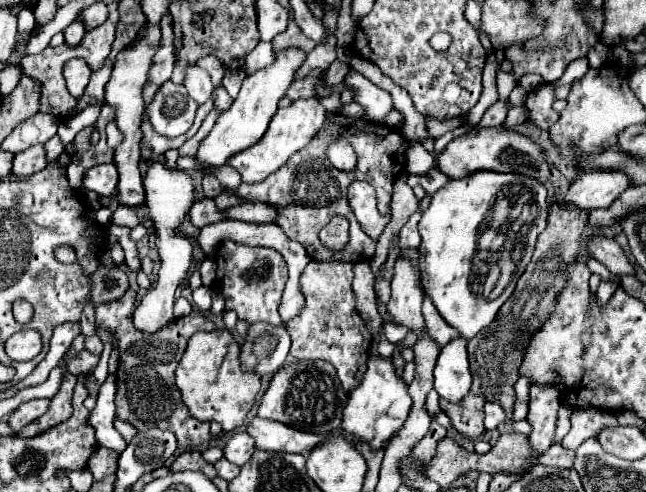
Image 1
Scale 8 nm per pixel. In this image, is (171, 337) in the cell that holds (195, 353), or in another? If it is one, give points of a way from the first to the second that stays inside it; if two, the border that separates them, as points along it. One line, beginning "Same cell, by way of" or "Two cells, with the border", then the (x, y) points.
Two cells, with the border (211, 422), (198, 421), (189, 414), (188, 408), (183, 404), (181, 391), (176, 385), (175, 372), (190, 337), (199, 332), (213, 331), (215, 328)

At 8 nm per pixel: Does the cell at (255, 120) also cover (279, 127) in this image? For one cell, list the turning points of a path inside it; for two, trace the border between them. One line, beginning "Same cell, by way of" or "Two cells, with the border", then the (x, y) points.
Two cells, with the border (229, 164), (230, 159), (234, 155), (242, 153), (243, 150), (249, 149), (260, 141), (268, 130), (272, 117), (279, 108)

